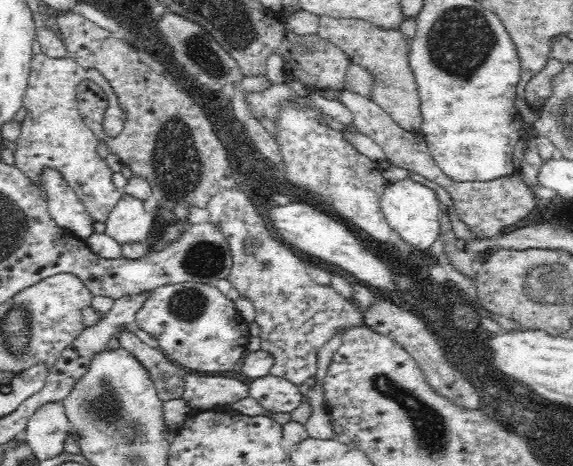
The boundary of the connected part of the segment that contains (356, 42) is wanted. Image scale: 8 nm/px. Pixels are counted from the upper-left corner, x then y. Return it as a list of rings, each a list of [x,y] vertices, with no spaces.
[[[319,16],[318,34],[322,40],[341,48],[351,63],[362,65],[371,74],[371,99],[379,104],[404,130],[420,132],[417,84],[408,64],[408,43],[396,29],[382,29],[360,18]]]

